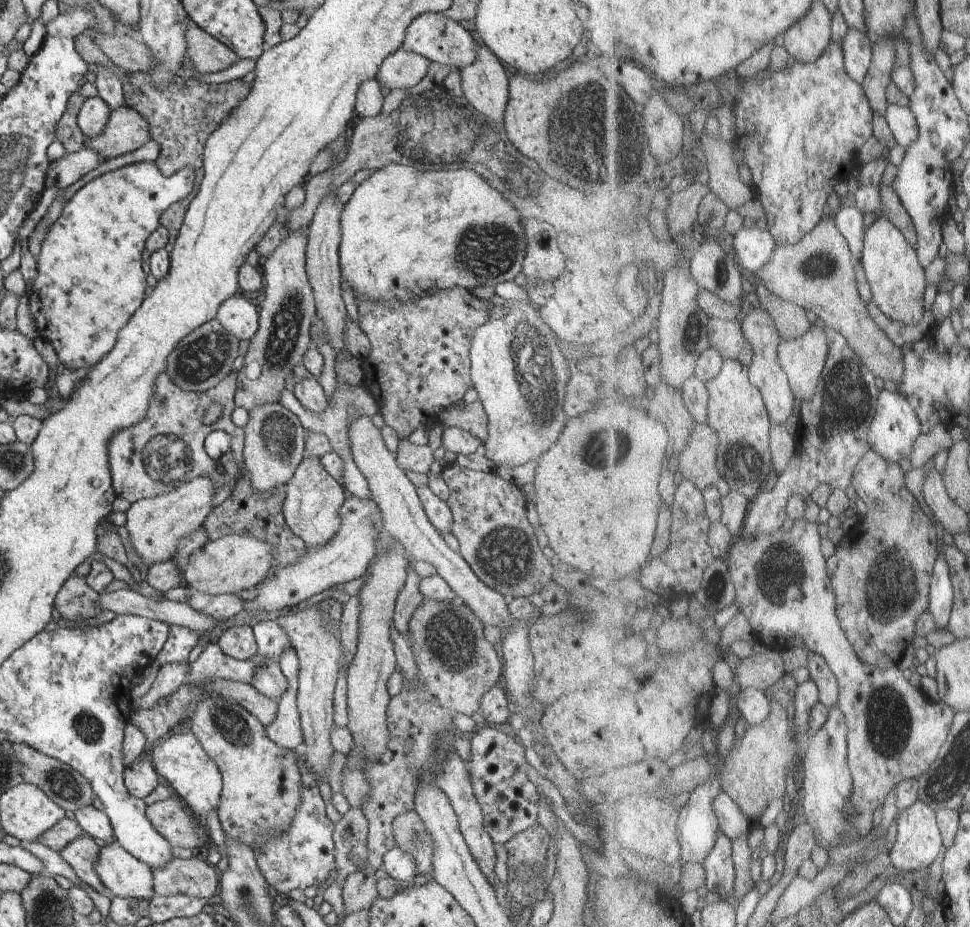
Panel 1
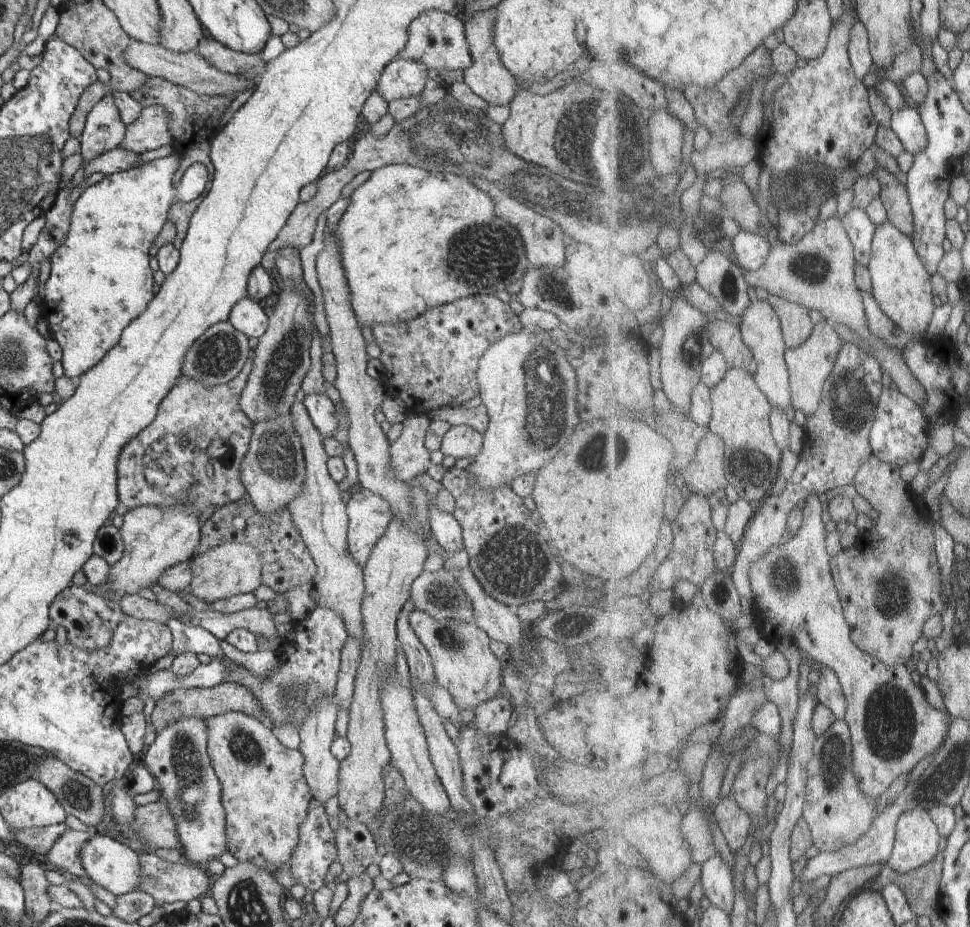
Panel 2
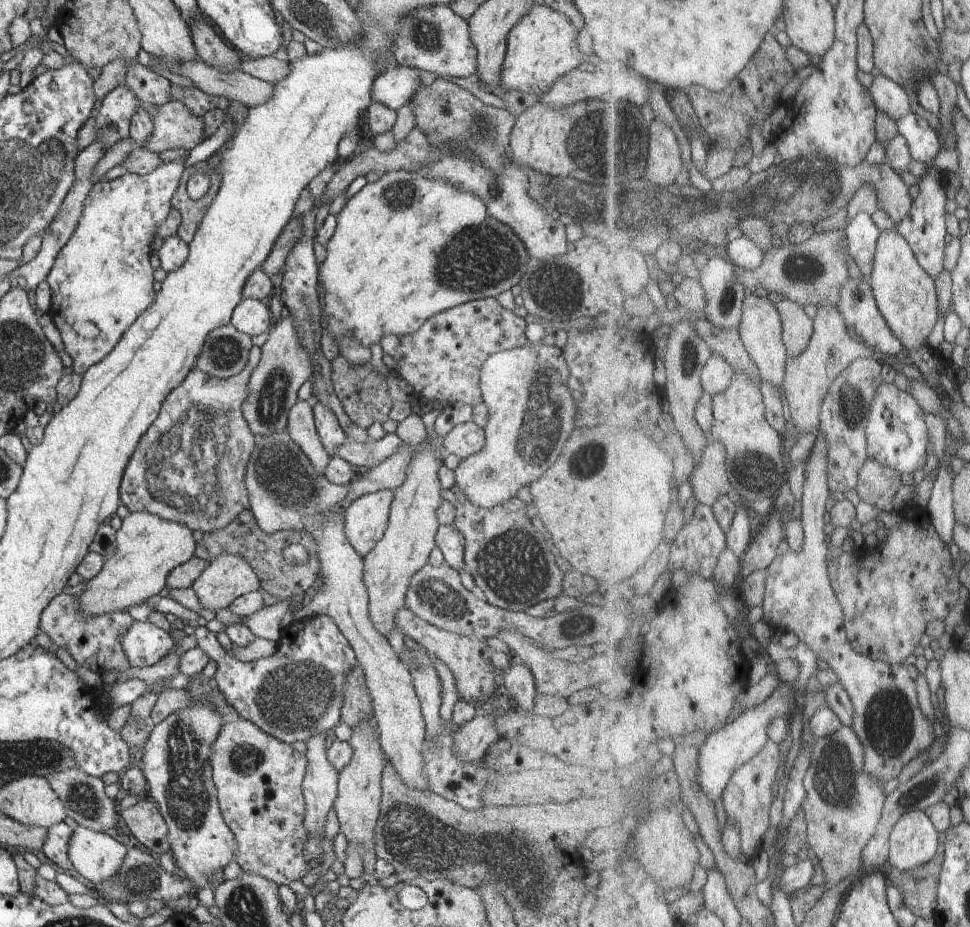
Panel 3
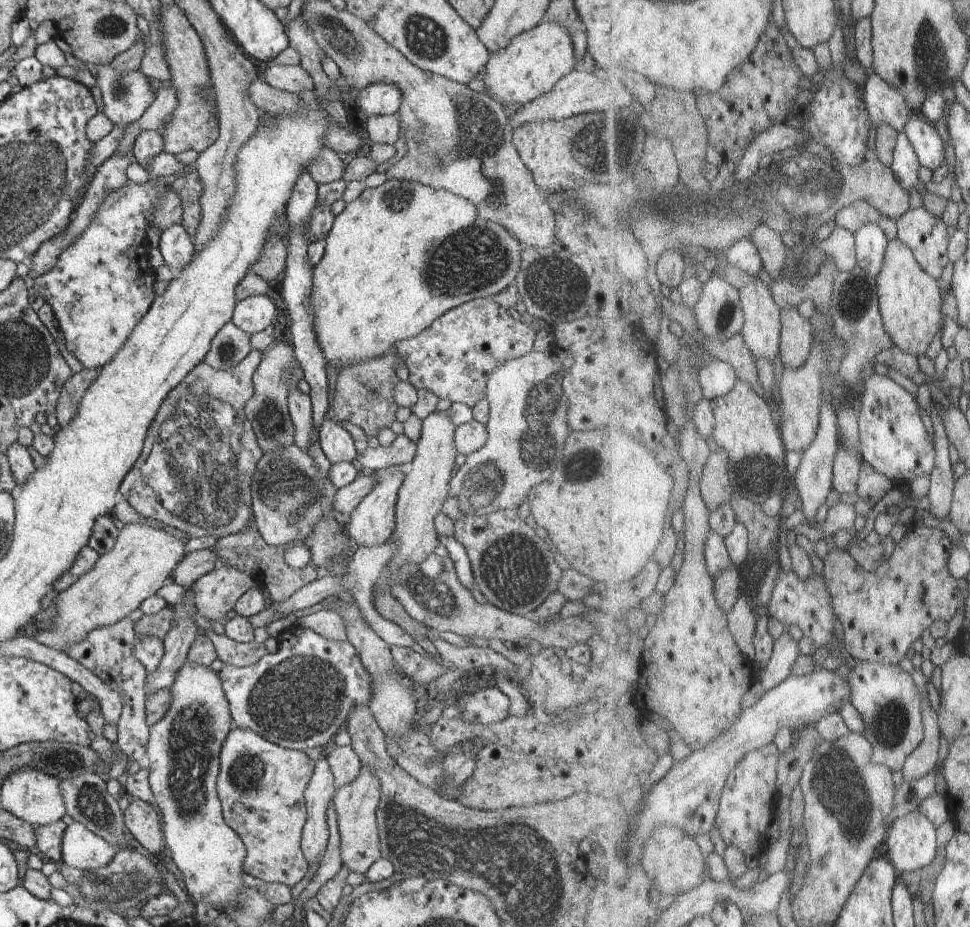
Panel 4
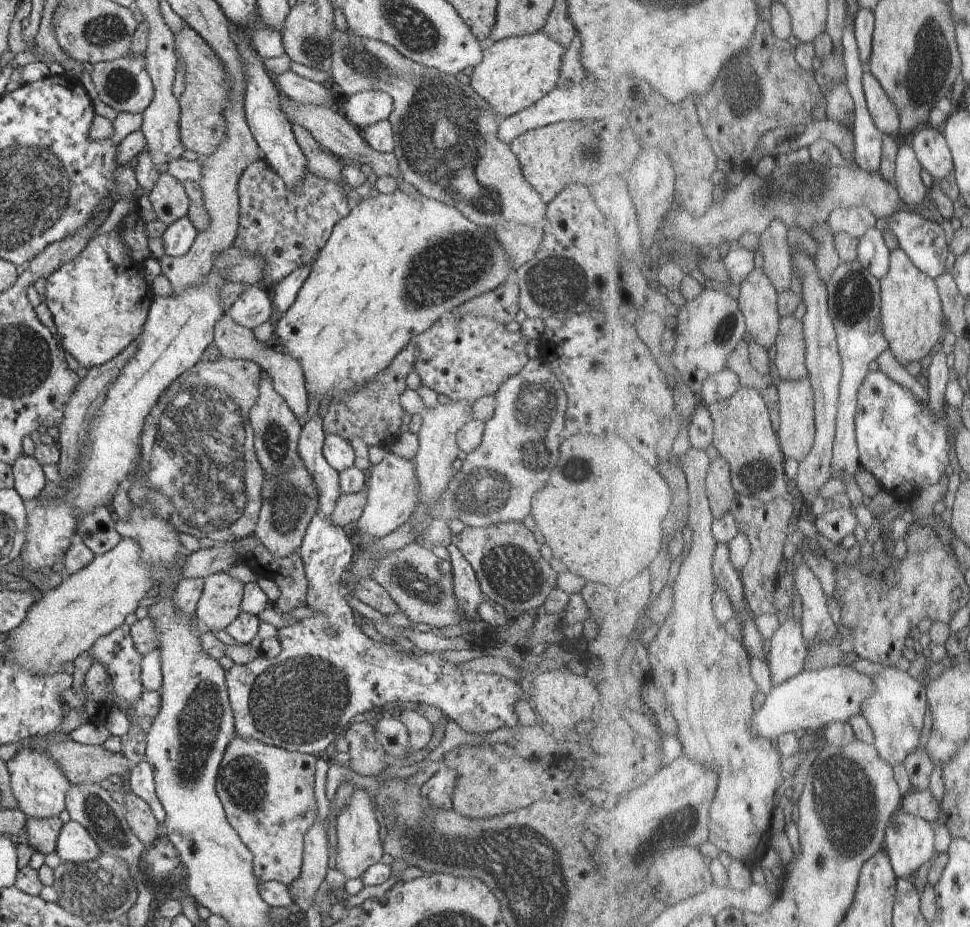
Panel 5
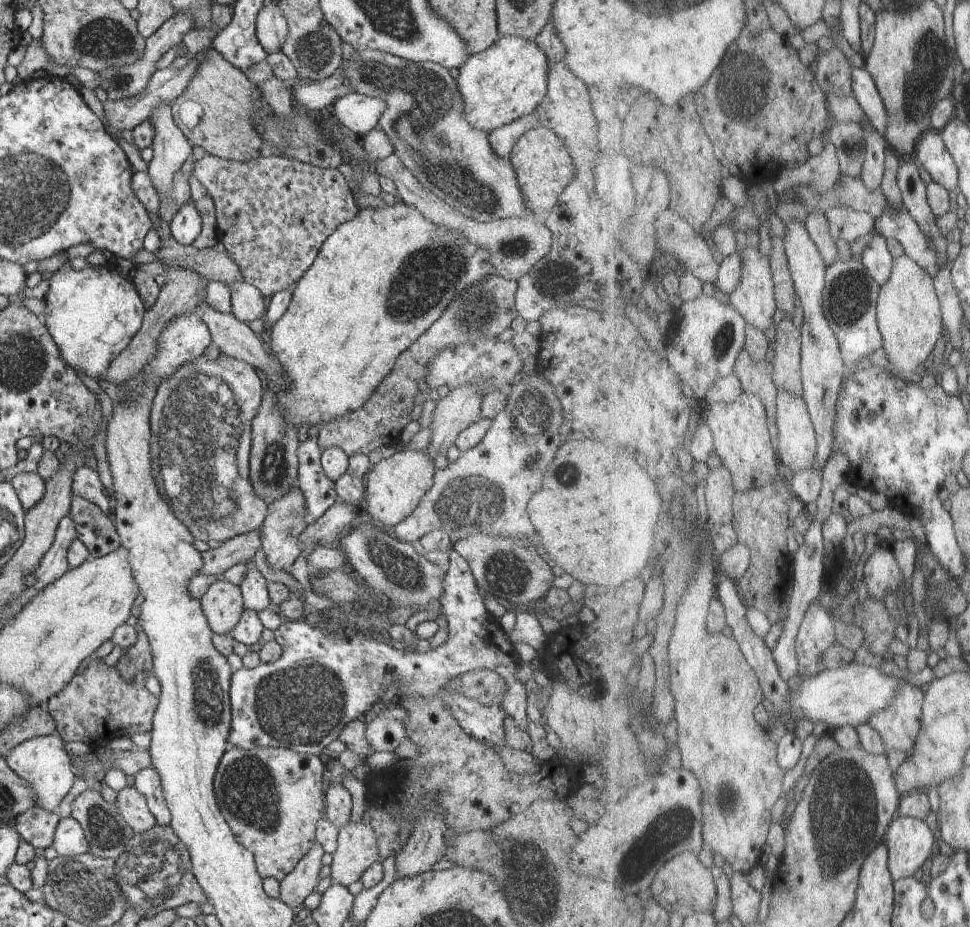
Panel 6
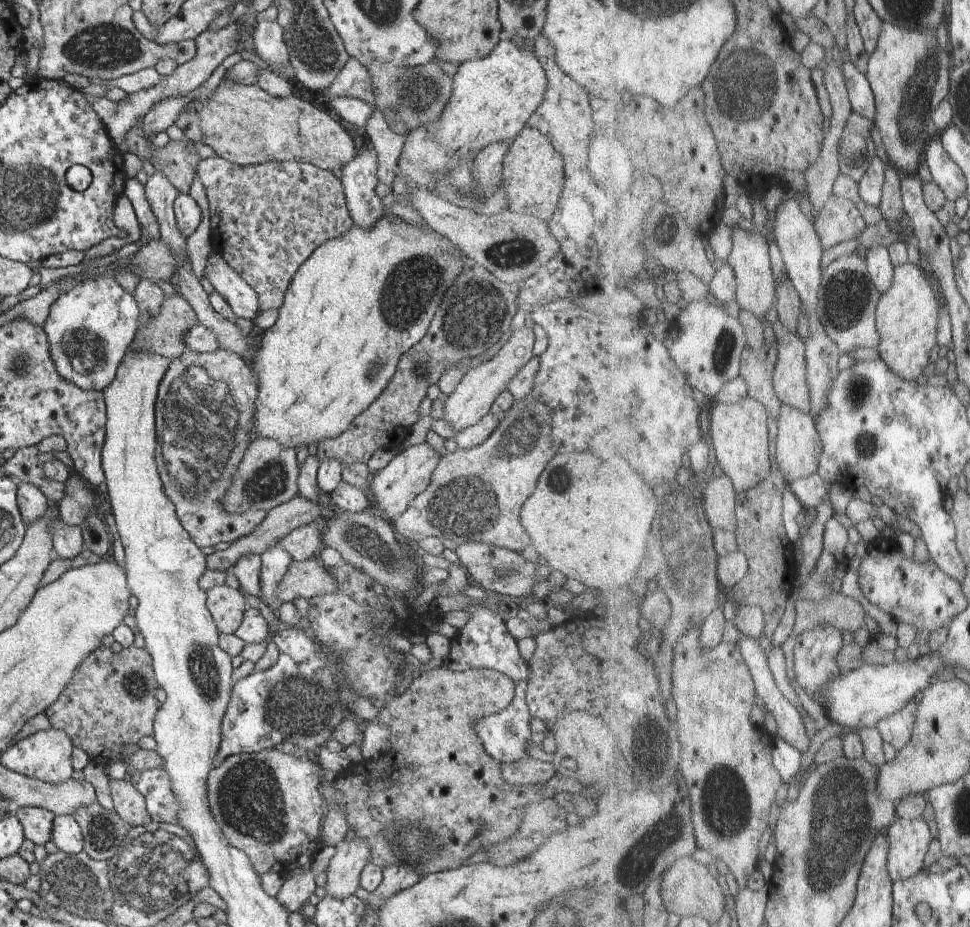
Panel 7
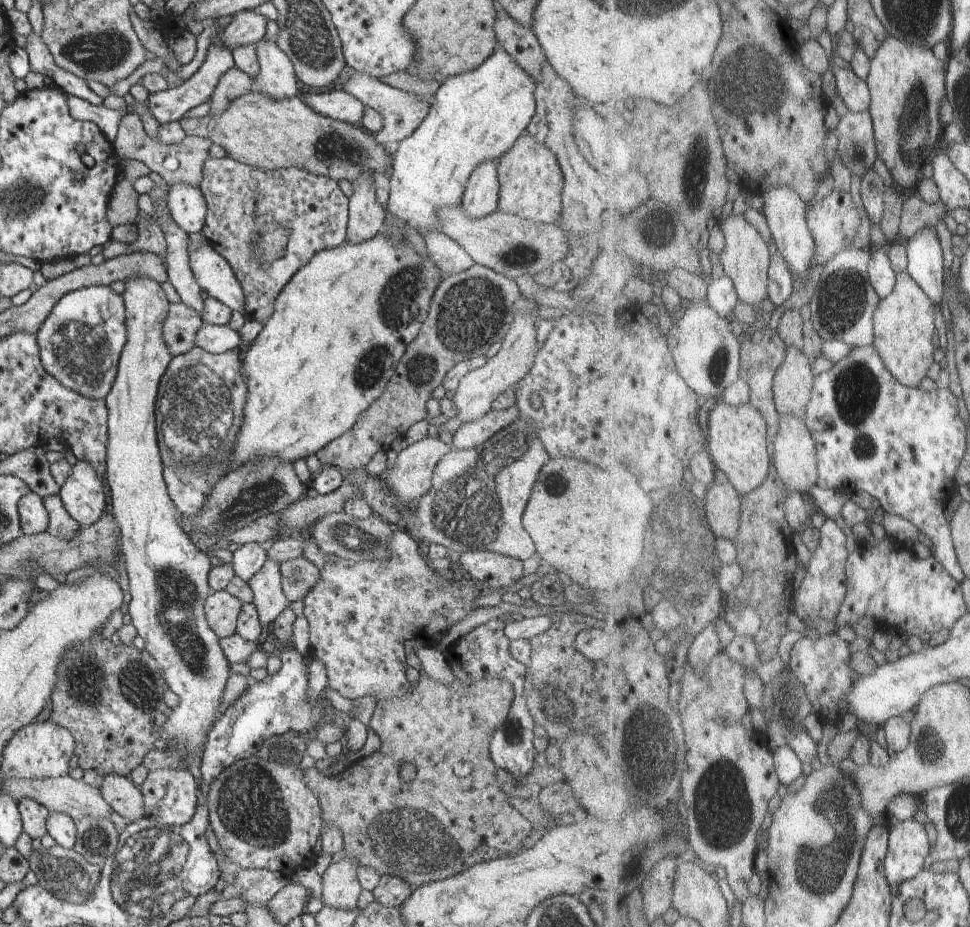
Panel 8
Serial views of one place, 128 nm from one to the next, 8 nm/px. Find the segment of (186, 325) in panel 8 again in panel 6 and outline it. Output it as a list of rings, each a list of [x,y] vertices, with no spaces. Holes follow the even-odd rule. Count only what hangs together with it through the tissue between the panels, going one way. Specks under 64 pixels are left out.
[[[141,249],[134,259],[135,260],[132,261],[135,265],[160,261],[164,270],[167,272],[167,282],[166,286],[160,289],[154,307],[146,310],[140,330],[138,330],[136,335],[130,340],[130,344],[126,346],[126,349],[122,350],[122,353],[118,354],[118,356],[112,360],[112,363],[108,366],[108,370],[102,374],[102,381],[99,382],[103,386],[109,383],[123,385],[143,371],[146,362],[150,362],[150,360],[156,356],[156,338],[160,336],[160,330],[164,330],[164,326],[166,326],[172,318],[176,318],[176,316],[180,316],[180,314],[193,312],[197,309],[201,301],[205,301],[205,288],[207,286],[203,286],[204,284],[200,278],[200,274],[202,274],[200,269],[188,270],[188,268],[178,268],[178,266],[166,264],[166,262],[161,260],[161,257],[144,249]]]

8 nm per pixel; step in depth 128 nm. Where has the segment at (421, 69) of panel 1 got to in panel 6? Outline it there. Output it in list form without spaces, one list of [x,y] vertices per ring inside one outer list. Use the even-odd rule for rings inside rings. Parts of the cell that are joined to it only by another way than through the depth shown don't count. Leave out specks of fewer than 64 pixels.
[[[350,92],[335,102],[331,111],[351,135],[362,137],[379,128],[380,118],[388,108],[384,98]]]

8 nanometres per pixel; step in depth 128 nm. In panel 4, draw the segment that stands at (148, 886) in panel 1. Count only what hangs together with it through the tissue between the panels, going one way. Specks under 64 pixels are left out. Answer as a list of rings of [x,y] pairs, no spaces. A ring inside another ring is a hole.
[[[74,821],[62,837],[61,860],[72,868],[95,871],[106,866],[118,851],[83,824]]]

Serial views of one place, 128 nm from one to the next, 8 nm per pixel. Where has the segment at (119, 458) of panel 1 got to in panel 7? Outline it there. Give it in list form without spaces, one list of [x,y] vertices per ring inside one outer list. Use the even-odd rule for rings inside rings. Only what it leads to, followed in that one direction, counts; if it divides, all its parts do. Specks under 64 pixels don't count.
[[[222,349],[212,353],[185,351],[180,357],[171,360],[160,382],[155,403],[157,470],[164,492],[175,507],[176,518],[200,549],[216,546],[220,542],[232,543],[256,530],[267,516],[264,510],[246,510],[240,515],[226,514],[222,500],[255,436],[252,426],[256,398],[259,398],[258,380],[251,363],[234,352]]]

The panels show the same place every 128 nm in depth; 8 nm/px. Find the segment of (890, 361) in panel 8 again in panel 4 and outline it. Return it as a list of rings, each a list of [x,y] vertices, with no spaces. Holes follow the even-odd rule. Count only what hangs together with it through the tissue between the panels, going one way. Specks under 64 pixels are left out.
[[[898,238],[891,241],[889,246],[887,263],[879,276],[879,287],[885,325],[895,344],[916,356],[928,354],[928,350],[932,350],[930,346],[943,331],[944,322],[946,322],[942,280],[930,274],[920,264],[915,250]]]

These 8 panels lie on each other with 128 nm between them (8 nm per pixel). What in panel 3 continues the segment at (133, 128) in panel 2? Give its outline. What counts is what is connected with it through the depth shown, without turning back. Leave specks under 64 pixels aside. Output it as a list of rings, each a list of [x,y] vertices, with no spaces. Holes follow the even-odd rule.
[[[179,100],[159,106],[153,121],[152,136],[144,148],[155,153],[174,149],[192,150],[205,140],[203,117],[193,115]]]

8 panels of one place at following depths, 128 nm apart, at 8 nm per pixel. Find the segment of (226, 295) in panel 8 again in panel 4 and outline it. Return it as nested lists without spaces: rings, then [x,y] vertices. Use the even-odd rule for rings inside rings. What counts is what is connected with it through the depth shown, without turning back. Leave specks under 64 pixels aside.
[[[265,294],[248,295],[235,304],[231,321],[245,333],[260,332],[272,324],[278,310]]]

